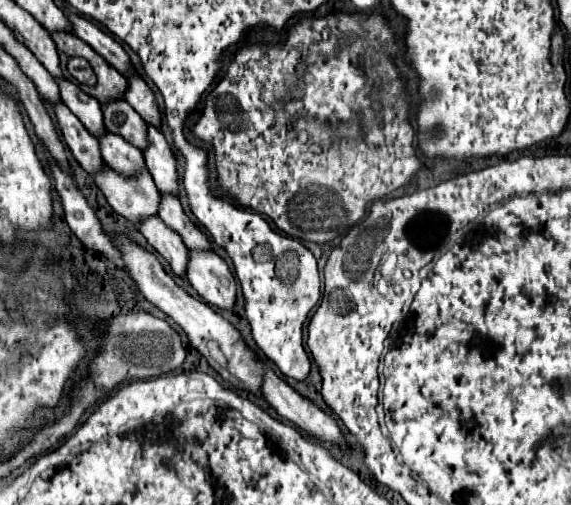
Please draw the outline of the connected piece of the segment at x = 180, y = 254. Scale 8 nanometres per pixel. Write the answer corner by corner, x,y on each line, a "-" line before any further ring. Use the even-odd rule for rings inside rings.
159,217
141,219
139,231
153,245
153,249
169,261
173,271
183,277
187,267
187,247
181,241
181,235
169,229
169,225
165,225

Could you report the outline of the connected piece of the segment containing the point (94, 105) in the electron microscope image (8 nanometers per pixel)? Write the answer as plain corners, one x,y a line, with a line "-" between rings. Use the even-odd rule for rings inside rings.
53,77
53,79
59,85
61,101
65,105
69,105
69,109
79,117
79,121
85,125
85,129
89,129
89,133
93,133
93,135
101,135
105,127
103,127
103,117
101,117
99,101
89,97
77,85
69,83
63,77

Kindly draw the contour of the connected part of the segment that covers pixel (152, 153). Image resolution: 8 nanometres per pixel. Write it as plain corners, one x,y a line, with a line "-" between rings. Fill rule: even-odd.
147,125
147,147
143,149
143,157
157,189
177,195
177,161
173,149
153,125

